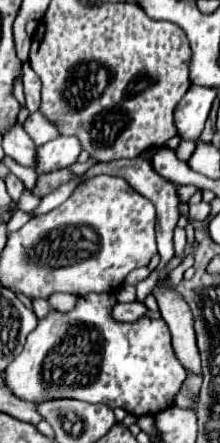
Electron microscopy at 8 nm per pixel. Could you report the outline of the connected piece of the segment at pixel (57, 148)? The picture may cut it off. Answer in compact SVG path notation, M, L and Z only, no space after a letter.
M58 136L56 140L50 140L38 148L36 172L42 174L50 170L68 168L78 160L80 152L82 152L82 146L76 136Z

